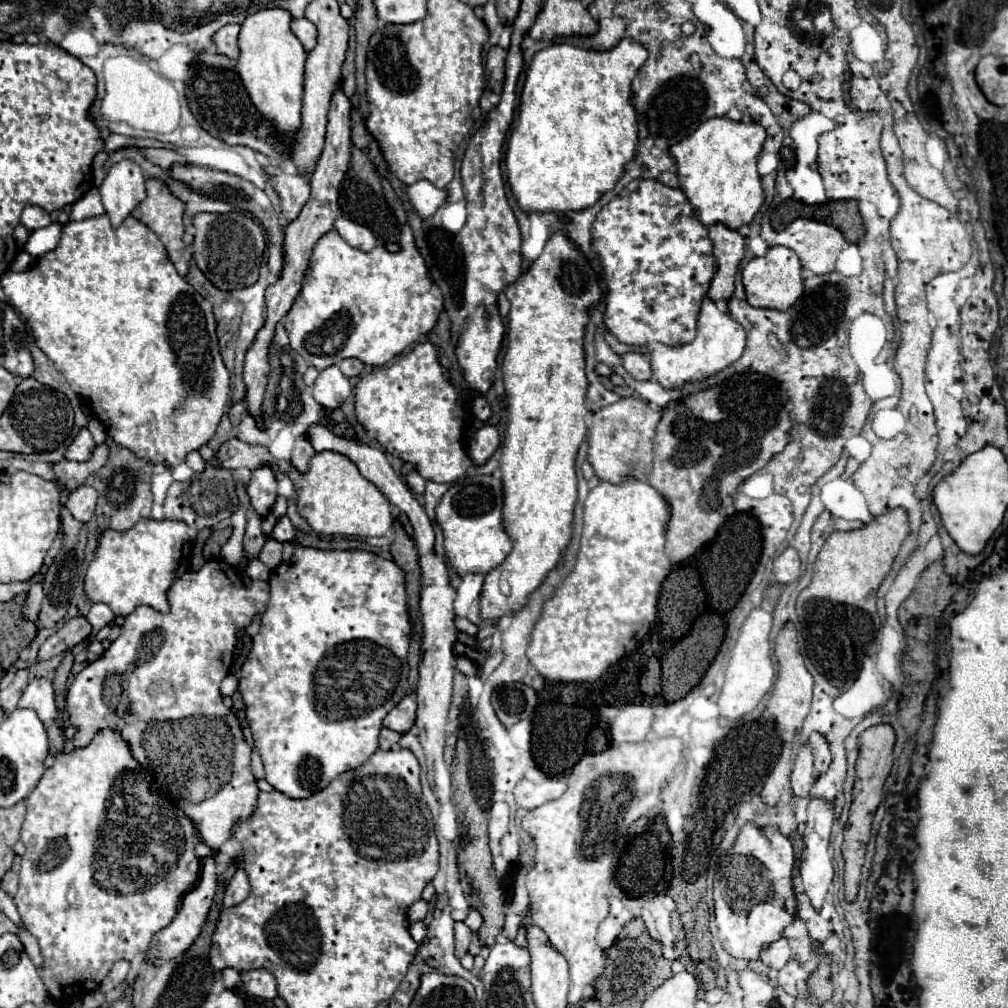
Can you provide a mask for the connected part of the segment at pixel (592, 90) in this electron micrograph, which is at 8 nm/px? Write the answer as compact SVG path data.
M623 39L617 47L613 47L611 51L583 51L575 45L569 43L559 43L559 45L551 45L539 53L535 53L529 71L527 71L527 79L523 85L523 93L521 93L521 105L519 105L519 119L509 135L509 143L507 143L507 157L505 157L505 165L507 165L507 181L511 185L511 193L517 199L517 205L525 211L525 213L565 213L565 211L581 211L587 209L591 205L595 205L603 193L611 191L615 187L615 183L619 181L619 177L625 171L625 165L635 157L637 151L637 117L635 117L635 109L631 105L631 81L637 75L639 67L645 63L647 59L647 49L637 43L635 39Z

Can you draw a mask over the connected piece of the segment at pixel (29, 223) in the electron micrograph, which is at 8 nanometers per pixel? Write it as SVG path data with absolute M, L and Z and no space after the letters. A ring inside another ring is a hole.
M25 207L25 209L23 209L23 215L21 215L21 223L23 223L29 231L35 231L35 229L41 229L41 227L51 225L51 217L49 217L49 213L43 211L41 207Z

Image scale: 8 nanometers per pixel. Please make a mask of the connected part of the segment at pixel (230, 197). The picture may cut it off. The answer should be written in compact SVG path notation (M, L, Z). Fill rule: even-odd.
M175 163L171 165L169 169L169 175L177 181L181 181L183 185L187 185L191 191L199 193L199 195L205 195L205 197L211 197L211 199L221 199L221 201L227 201L231 205L235 205L237 209L243 209L243 211L249 211L253 213L259 223L265 227L267 231L267 237L269 237L269 267L275 275L281 273L283 269L283 231L279 227L279 217L277 217L277 209L273 205L273 201L267 197L267 193L259 187L255 187L251 181L247 179L241 179L237 175L231 175L231 173L223 173L223 171L215 171L215 169L209 169L209 167L201 167L201 165L191 165L191 163Z

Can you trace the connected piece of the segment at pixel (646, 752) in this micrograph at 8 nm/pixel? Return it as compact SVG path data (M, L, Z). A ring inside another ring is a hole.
M661 737L641 743L621 743L611 745L601 753L587 753L571 769L567 791L559 799L531 809L521 821L523 829L529 833L535 845L533 869L525 879L529 891L529 907L533 921L549 935L551 943L559 949L559 953L563 953L569 963L569 1003L579 1003L585 985L591 985L605 969L605 953L595 943L595 933L599 923L609 915L609 883L613 879L611 863L615 853L613 841L621 837L621 831L627 831L631 823L635 823L659 803L661 785L673 775L679 759L681 741L675 737Z

